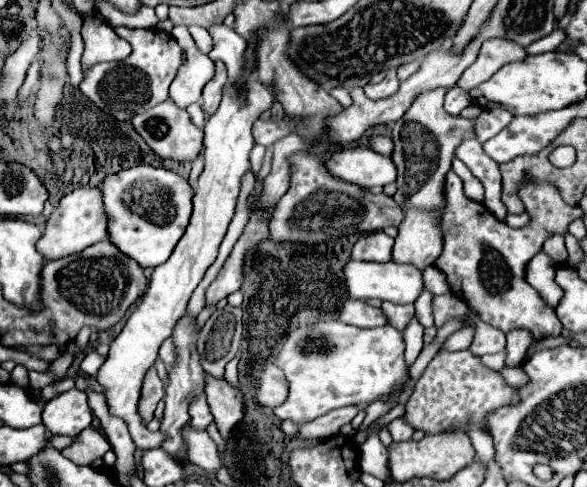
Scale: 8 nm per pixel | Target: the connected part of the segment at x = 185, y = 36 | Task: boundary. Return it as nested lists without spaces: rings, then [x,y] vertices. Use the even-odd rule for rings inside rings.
[[[173,27],[171,35],[179,43],[179,47],[187,53],[187,59],[181,65],[175,81],[171,83],[169,97],[177,107],[187,109],[191,103],[197,103],[201,99],[201,89],[213,77],[215,69],[213,61],[195,47],[195,41],[189,35],[187,27]]]

